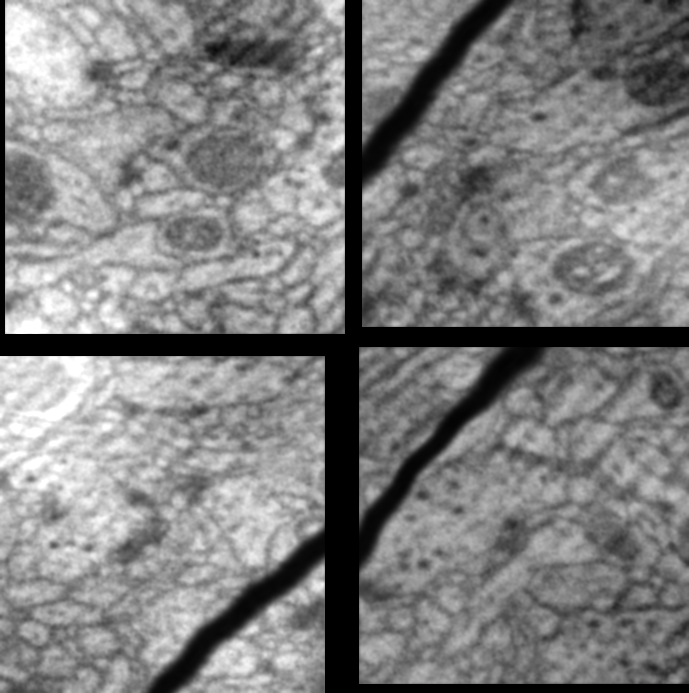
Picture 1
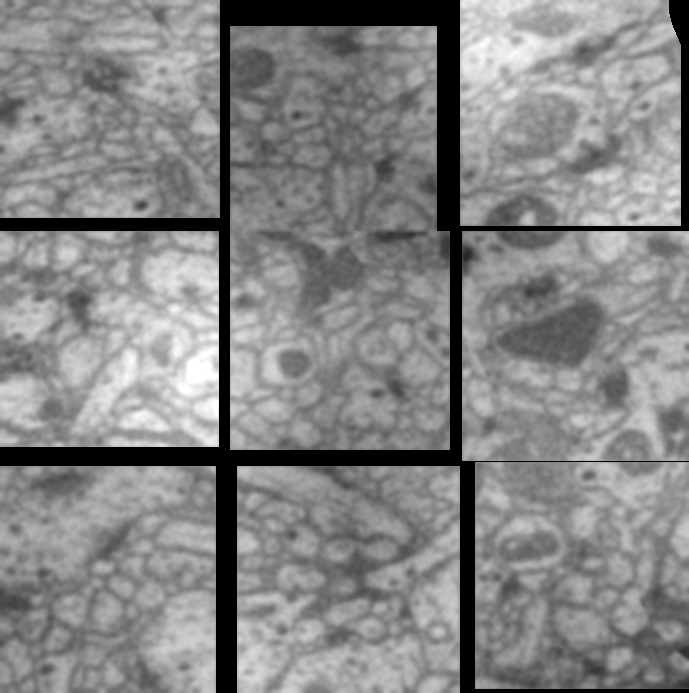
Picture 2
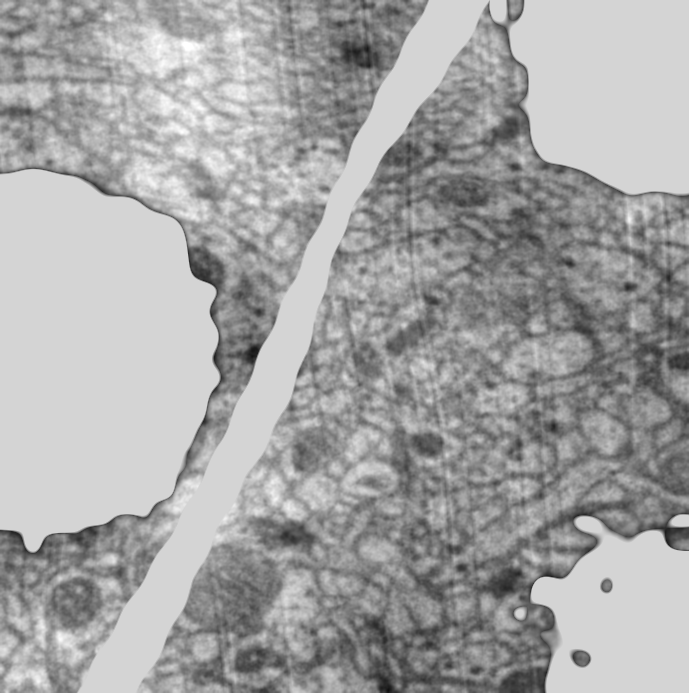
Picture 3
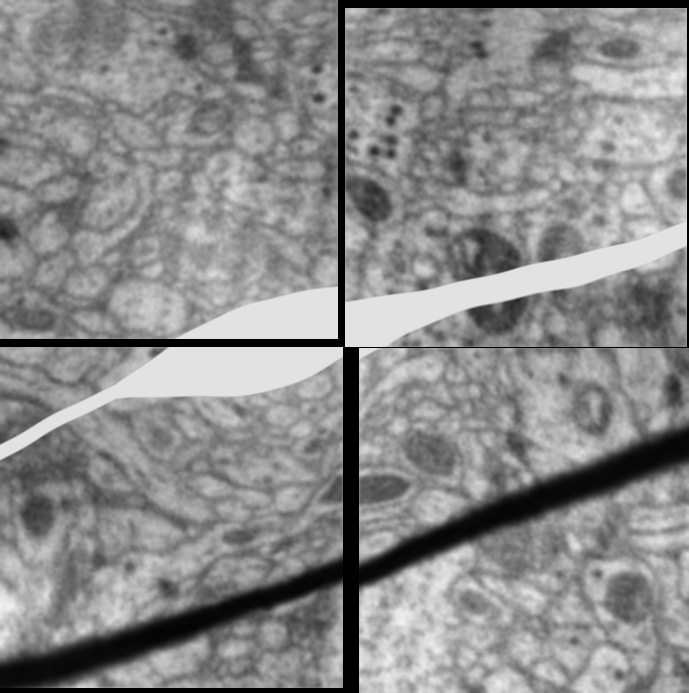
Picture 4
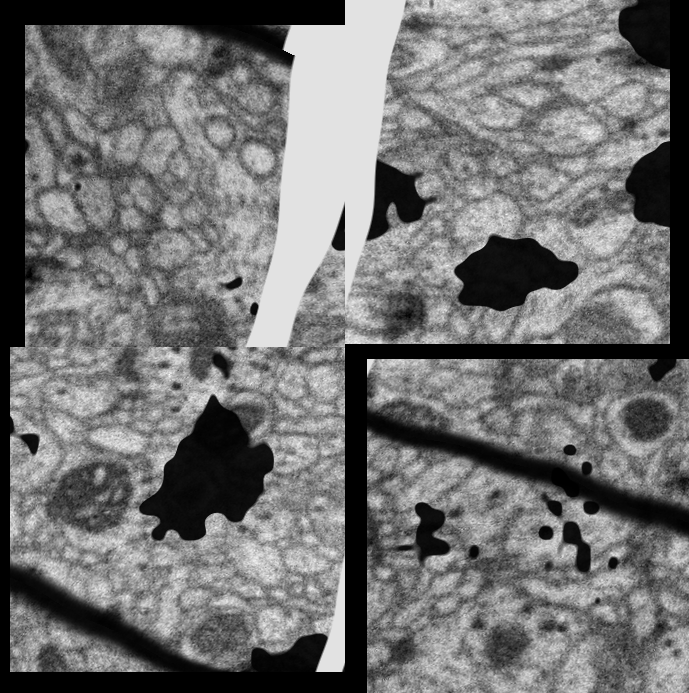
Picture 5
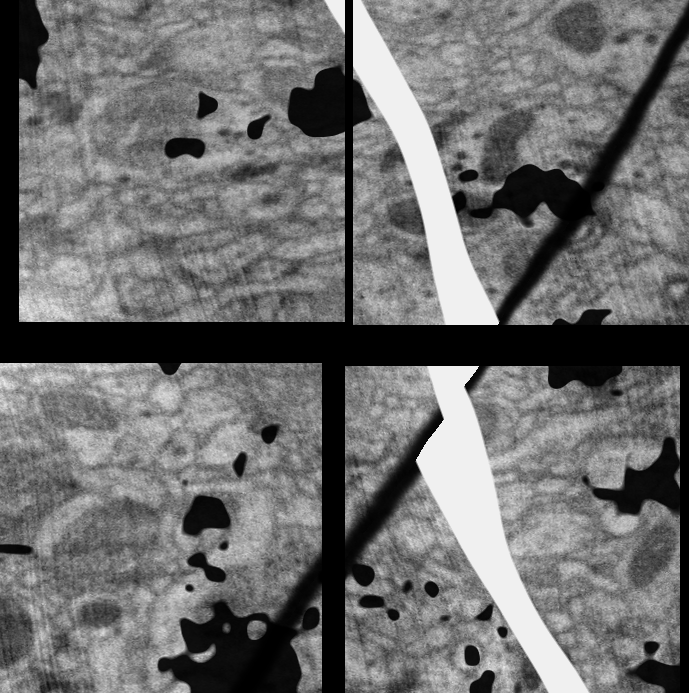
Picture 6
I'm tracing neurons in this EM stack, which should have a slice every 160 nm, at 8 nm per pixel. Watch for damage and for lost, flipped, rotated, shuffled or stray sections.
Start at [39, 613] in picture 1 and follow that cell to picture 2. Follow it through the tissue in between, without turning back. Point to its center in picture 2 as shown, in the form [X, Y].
[41, 193]

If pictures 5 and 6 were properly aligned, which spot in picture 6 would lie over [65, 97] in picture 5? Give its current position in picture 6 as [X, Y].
[673, 562]

